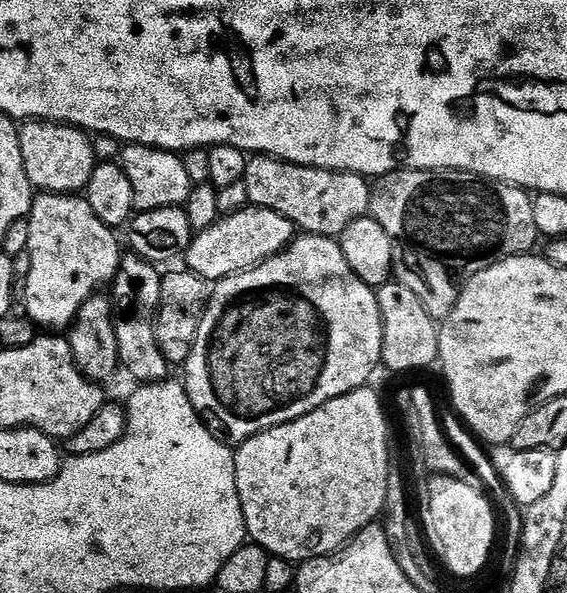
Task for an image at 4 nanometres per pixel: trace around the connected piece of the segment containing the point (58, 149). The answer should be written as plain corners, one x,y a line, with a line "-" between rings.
26,121
21,124
18,136
24,169
35,189
55,195
77,195
85,192
96,166
94,147
90,144
91,136
87,132
68,123

